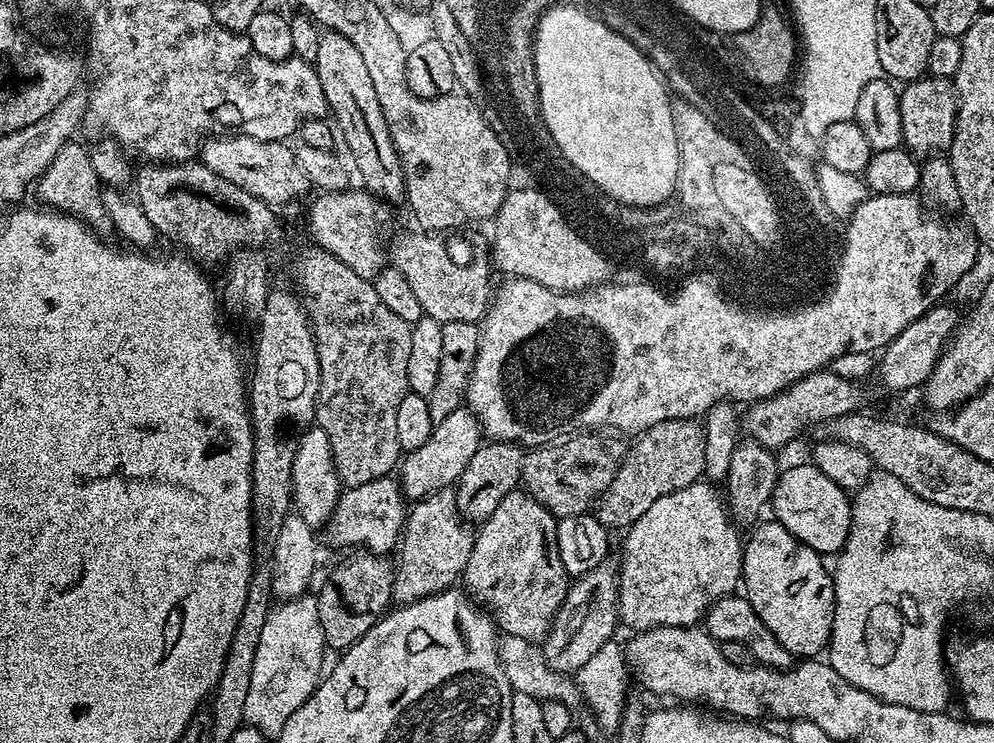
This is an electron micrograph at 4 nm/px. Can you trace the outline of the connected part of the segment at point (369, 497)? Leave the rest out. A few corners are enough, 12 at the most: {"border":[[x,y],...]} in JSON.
{"border":[[387,475],[345,487],[326,525],[336,548],[388,554],[406,497]]}

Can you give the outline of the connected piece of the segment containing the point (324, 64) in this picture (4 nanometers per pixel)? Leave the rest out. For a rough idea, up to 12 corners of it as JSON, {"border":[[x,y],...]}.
{"border":[[325,31],[314,67],[331,119],[385,202],[406,195],[358,46]]}

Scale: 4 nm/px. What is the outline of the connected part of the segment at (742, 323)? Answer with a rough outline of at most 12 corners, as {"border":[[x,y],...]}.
{"border":[[915,195],[796,316],[712,288],[495,289],[467,407],[529,450],[879,353],[976,264]]}

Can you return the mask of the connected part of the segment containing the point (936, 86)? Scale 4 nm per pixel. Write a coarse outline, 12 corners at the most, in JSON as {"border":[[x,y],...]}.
{"border":[[951,79],[899,89],[903,147],[944,154],[956,129]]}

